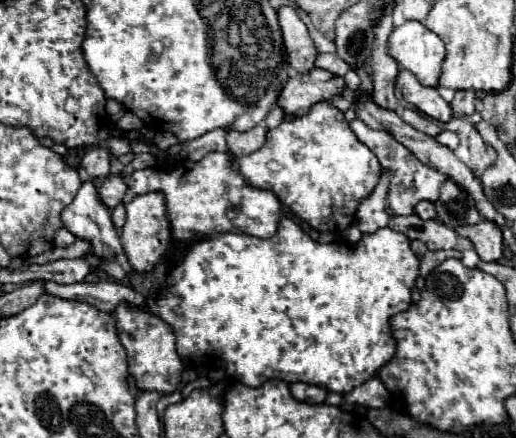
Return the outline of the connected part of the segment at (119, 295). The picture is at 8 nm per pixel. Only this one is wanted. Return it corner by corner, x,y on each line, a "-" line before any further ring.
113,279
97,281
97,283
73,283
73,285
57,285
53,281
47,281
45,293
53,295
53,297
69,299
69,301
81,299
81,301
85,301
85,303
89,303
105,313
113,313
113,309
121,301
127,301
133,307
145,305
145,297
141,293
137,293
131,287
127,287
119,281
113,281

